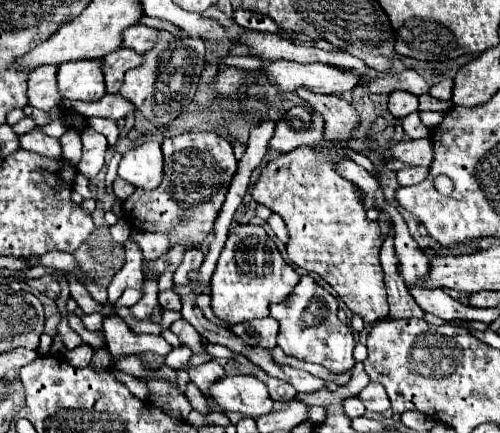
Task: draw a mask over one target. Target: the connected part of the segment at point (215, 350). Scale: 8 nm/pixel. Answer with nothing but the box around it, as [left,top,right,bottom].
[202,340,232,358]

